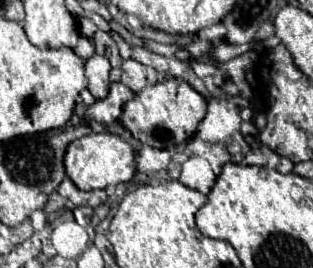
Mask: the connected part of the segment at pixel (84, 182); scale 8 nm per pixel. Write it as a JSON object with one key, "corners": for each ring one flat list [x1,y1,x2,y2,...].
{"corners":[[90,133,68,145,64,167,66,167,66,175,74,181,78,189,104,189,108,185,126,183,136,175,134,155,136,155,134,149,126,141,122,141,118,135]]}

